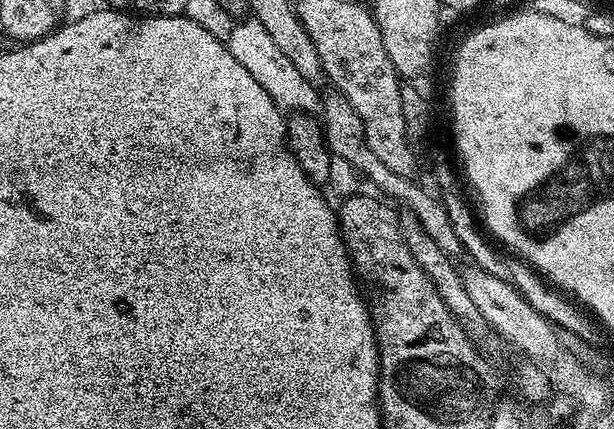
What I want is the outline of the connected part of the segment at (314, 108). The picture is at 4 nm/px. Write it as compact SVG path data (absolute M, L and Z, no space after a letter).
M248 16L237 21L226 43L234 58L246 67L254 80L270 94L271 100L283 111L314 114L321 109L322 98L317 94L315 85L306 82L302 74L295 69L290 58L286 57L281 48L275 44L274 38L270 37L266 28L255 17Z

